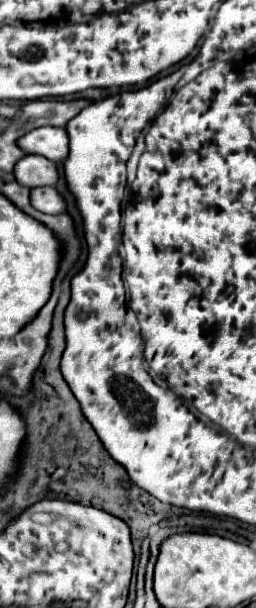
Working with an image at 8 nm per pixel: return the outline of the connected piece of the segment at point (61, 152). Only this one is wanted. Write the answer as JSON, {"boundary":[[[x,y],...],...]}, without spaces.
{"boundary":[[[35,128],[17,140],[25,154],[39,154],[53,162],[63,162],[69,152],[65,128]]]}

